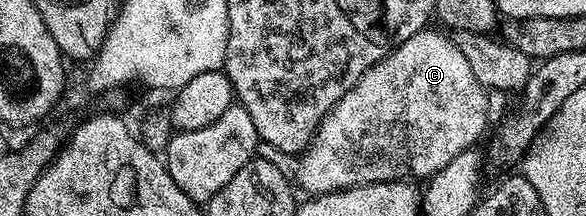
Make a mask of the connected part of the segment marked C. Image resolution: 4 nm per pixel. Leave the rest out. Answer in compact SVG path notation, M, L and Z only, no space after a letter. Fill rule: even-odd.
M427 27L421 29L416 35L412 35L412 39L400 43L384 60L377 61L354 84L352 91L348 91L335 103L332 111L326 113L326 116L318 124L318 130L314 132L313 141L302 150L300 156L297 158L297 161L299 160L298 181L307 189L307 194L335 193L337 189L350 189L353 185L371 185L372 183L380 183L381 181L402 183L407 180L405 177L423 177L423 179L429 179L444 167L448 167L448 163L452 159L456 159L456 155L460 155L466 149L475 148L479 144L477 141L480 140L479 142L481 142L483 140L484 134L487 132L486 112L490 109L489 103L486 102L488 91L478 82L476 75L472 75L472 67L468 67L468 59L464 59L464 55L460 52L460 47L456 47L456 43L445 32L442 33L437 33L434 27Z

